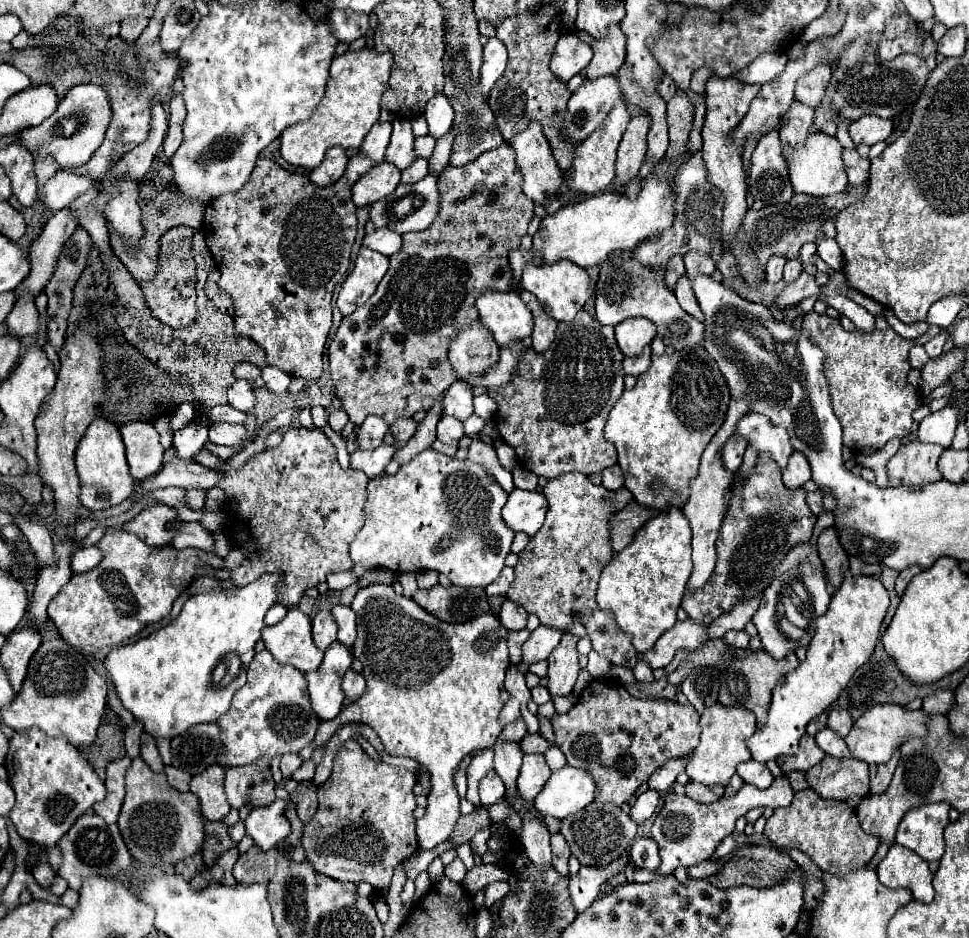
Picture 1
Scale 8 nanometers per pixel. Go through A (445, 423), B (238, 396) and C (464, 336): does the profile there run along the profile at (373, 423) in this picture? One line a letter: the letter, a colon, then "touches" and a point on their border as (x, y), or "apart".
A: apart
B: apart
C: apart

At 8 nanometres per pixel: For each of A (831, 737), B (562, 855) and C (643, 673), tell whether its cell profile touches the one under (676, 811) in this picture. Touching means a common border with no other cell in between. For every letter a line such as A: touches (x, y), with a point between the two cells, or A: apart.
A: apart
B: apart
C: apart

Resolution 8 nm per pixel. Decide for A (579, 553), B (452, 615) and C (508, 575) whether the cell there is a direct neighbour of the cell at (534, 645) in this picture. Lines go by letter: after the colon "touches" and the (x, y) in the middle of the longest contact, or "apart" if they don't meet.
A: touches (551, 627)
B: apart
C: apart

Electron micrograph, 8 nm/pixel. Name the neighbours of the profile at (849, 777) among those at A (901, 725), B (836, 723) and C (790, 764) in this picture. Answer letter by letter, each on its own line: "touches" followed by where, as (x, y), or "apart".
A: touches (861, 760)
B: apart
C: touches (816, 764)

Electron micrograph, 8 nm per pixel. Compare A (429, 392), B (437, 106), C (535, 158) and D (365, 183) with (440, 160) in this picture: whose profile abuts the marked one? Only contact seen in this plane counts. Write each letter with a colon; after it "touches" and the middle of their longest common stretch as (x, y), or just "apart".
A: touches (442, 169)
B: touches (444, 134)
C: apart
D: apart

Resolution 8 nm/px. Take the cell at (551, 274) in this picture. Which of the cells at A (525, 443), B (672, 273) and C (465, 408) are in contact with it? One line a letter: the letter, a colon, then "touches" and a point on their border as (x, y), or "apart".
A: touches (572, 319)
B: apart
C: apart

